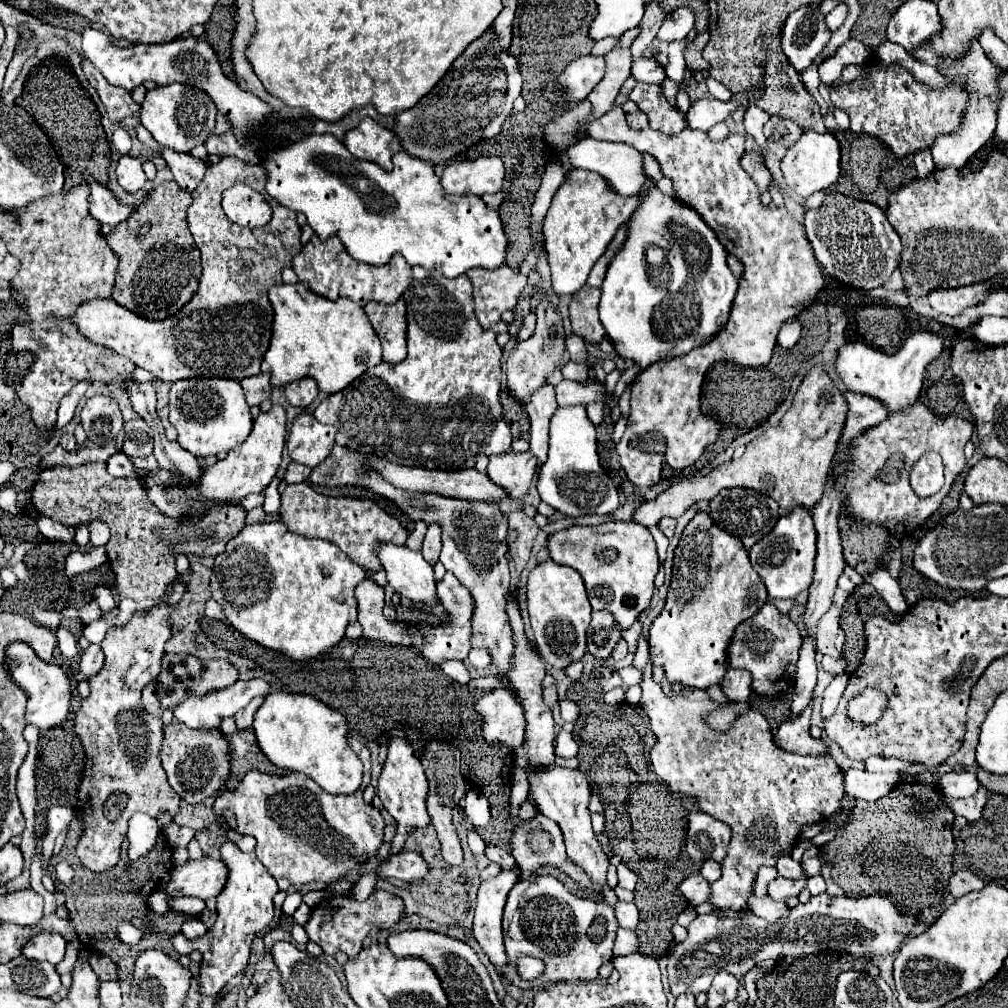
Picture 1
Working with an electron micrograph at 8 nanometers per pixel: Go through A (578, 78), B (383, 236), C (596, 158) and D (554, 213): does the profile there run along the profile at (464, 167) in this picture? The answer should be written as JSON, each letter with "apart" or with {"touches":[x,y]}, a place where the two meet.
{"A":"apart","B":{"touches":[454,194]},"C":"apart","D":"apart"}

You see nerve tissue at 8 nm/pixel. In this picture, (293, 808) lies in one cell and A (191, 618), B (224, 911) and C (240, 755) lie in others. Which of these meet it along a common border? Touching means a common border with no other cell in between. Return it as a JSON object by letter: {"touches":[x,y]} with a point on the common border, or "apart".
{"A":{"touches":[355,737]},"B":{"touches":[264,866]},"C":{"touches":[258,770]}}

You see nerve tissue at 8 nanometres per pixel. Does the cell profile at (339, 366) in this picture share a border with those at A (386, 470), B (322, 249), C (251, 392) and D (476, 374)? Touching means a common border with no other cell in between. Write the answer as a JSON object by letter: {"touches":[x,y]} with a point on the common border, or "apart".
{"A":"apart","B":{"touches":[328,297]},"C":{"touches":[271,376]},"D":{"touches":[355,378]}}

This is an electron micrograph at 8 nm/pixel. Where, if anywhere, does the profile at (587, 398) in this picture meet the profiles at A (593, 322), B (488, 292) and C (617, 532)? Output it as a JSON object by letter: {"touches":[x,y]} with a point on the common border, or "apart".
{"A":"apart","B":"apart","C":"apart"}

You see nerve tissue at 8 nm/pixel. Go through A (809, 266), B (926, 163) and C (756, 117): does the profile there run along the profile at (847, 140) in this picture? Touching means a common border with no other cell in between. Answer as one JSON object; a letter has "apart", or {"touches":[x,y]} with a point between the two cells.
{"A":"apart","B":{"touches":[915,166]},"C":"apart"}

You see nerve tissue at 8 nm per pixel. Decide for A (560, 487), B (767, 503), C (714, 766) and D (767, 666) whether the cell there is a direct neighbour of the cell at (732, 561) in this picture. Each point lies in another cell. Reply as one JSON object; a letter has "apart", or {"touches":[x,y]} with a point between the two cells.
{"A":"apart","B":{"touches":[727,532]},"C":{"touches":[649,654]},"D":{"touches":[734,633]}}

